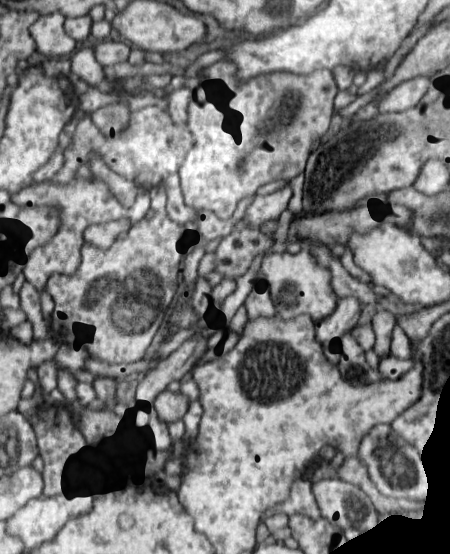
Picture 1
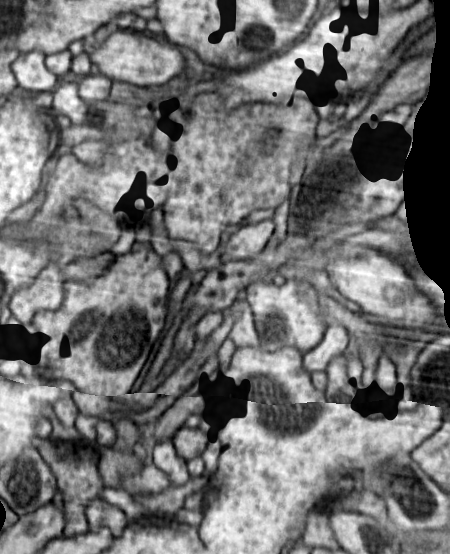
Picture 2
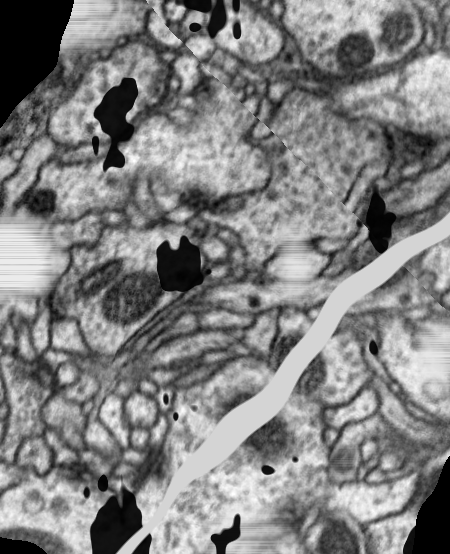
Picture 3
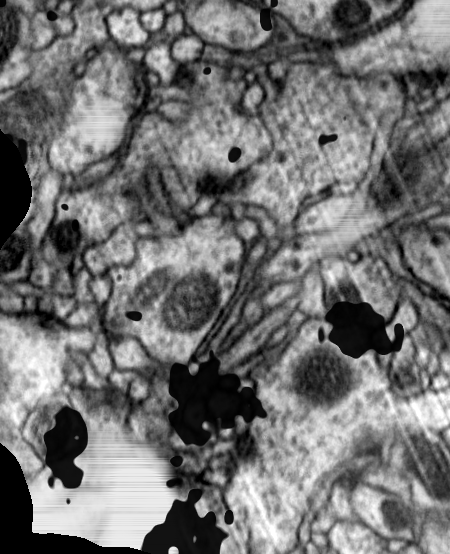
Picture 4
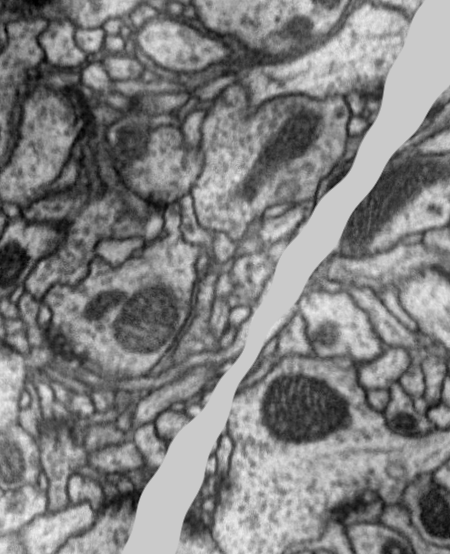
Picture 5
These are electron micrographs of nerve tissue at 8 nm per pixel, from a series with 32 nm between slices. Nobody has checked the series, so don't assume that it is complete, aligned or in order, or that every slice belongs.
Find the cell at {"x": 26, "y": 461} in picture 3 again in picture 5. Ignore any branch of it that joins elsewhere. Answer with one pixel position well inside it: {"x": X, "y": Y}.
{"x": 79, "y": 489}

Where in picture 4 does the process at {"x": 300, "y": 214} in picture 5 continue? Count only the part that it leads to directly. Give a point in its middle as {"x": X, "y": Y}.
{"x": 328, "y": 215}

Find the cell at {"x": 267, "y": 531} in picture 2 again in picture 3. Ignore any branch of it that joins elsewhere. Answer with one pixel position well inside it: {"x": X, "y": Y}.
{"x": 264, "y": 458}

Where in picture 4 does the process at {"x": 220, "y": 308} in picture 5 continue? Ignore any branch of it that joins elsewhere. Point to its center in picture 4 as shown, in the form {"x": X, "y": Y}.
{"x": 252, "y": 314}

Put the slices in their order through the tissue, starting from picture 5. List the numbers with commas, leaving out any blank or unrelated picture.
5, 1, 2, 4, 3

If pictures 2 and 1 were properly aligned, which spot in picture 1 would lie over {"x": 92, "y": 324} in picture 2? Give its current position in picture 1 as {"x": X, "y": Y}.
{"x": 106, "y": 289}

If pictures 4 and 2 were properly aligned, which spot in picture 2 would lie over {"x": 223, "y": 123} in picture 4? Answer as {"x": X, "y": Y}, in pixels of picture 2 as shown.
{"x": 137, "y": 159}

